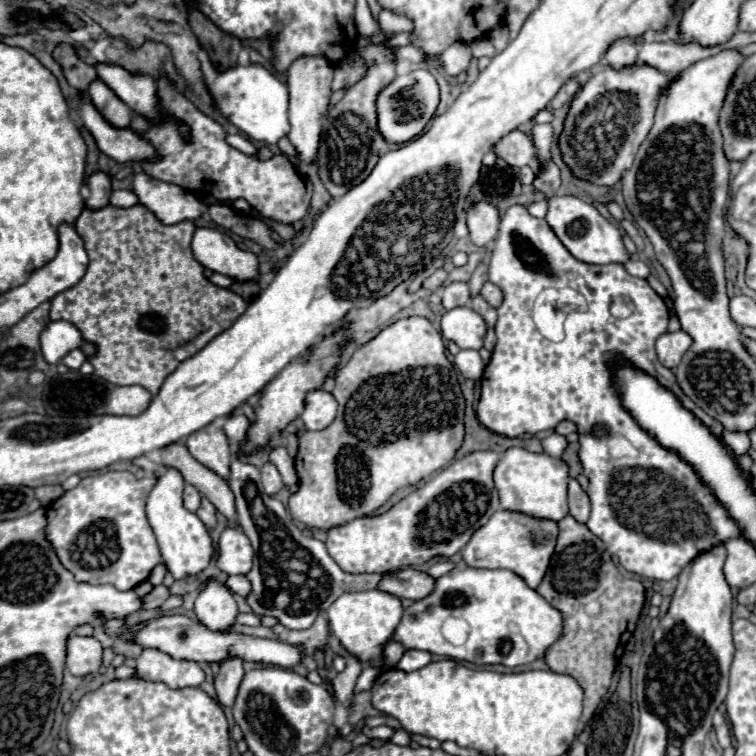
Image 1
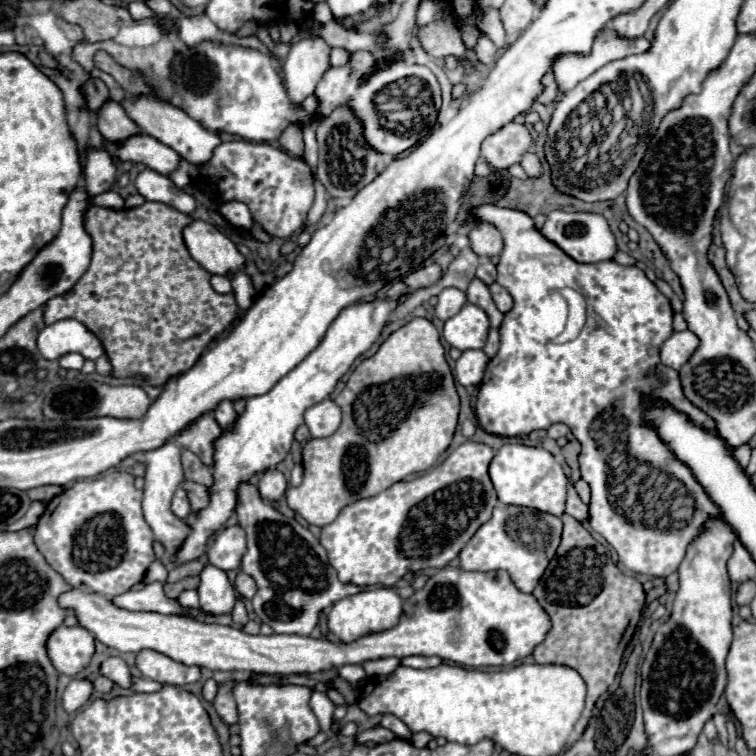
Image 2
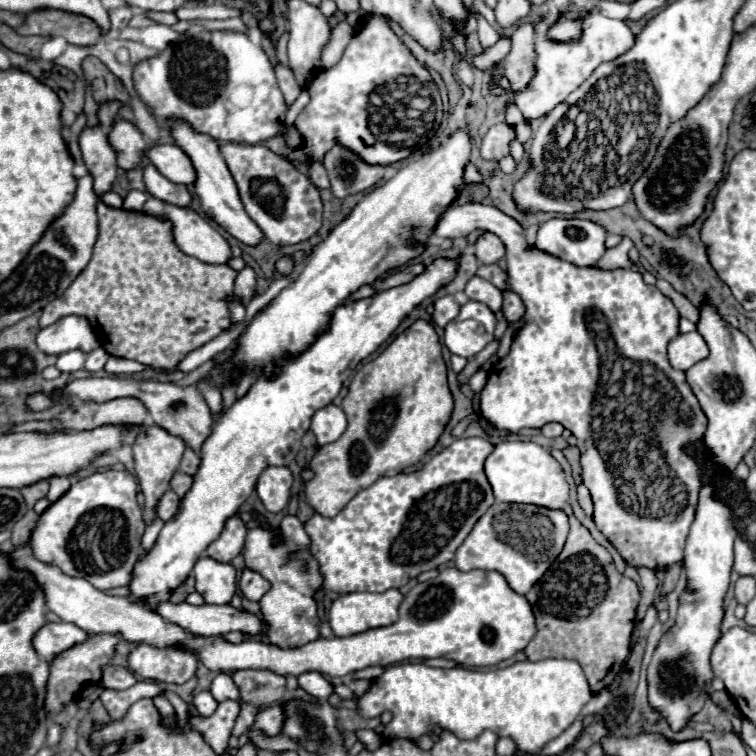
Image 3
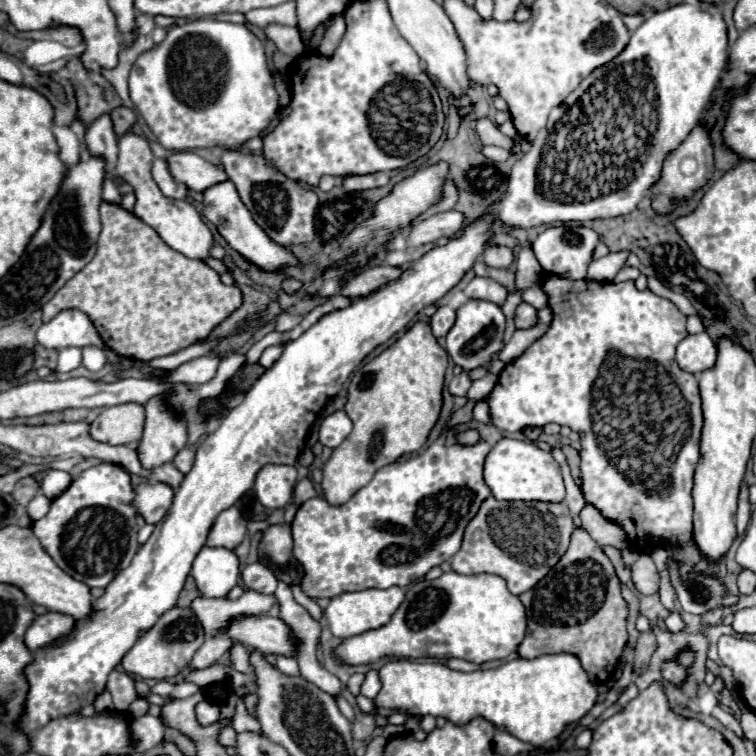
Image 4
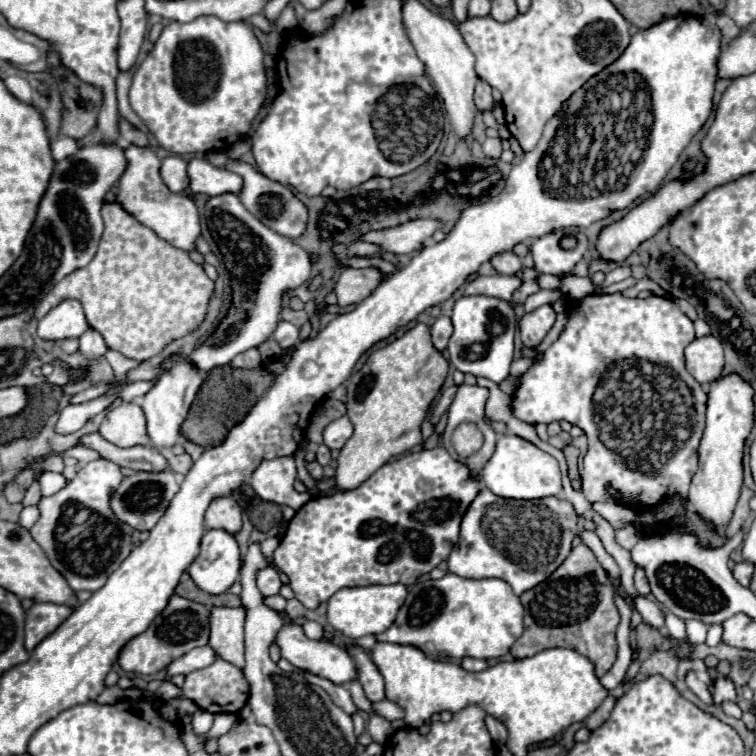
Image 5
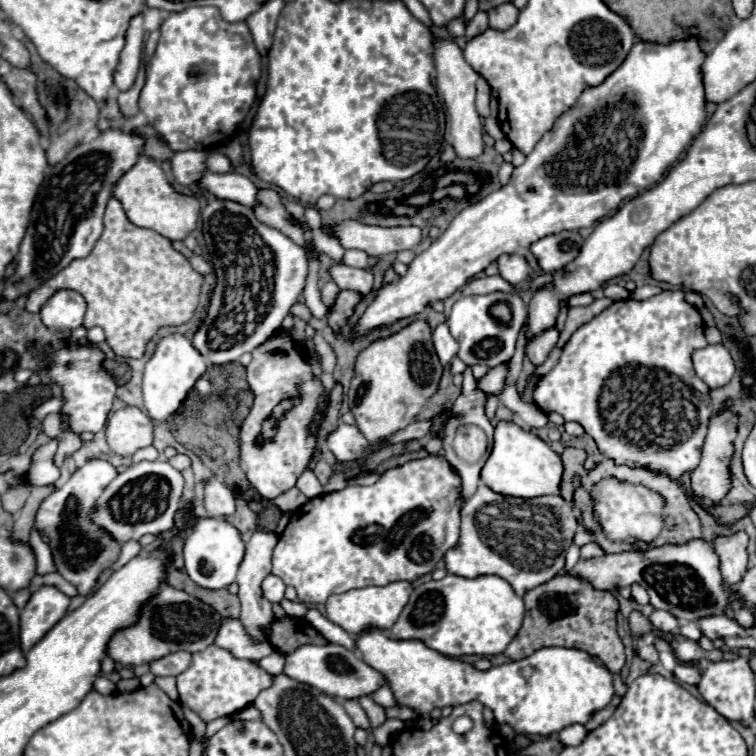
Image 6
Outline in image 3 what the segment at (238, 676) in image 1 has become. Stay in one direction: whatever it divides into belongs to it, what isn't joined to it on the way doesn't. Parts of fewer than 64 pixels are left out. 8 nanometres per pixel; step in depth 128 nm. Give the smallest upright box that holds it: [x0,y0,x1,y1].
[190,700,240,754]

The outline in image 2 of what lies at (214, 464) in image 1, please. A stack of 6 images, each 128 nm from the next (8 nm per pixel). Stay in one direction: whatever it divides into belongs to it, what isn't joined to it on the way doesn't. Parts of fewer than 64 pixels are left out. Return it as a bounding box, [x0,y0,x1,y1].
[174,414,222,468]

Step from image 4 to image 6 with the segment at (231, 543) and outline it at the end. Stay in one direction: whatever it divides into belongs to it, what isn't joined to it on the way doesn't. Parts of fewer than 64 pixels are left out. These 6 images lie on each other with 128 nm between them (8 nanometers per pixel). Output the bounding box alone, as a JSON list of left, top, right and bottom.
[204,478,234,518]

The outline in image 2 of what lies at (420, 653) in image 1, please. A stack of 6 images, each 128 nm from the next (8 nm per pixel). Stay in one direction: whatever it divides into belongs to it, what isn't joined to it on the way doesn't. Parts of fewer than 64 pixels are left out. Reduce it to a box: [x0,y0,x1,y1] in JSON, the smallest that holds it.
[402,656,442,668]

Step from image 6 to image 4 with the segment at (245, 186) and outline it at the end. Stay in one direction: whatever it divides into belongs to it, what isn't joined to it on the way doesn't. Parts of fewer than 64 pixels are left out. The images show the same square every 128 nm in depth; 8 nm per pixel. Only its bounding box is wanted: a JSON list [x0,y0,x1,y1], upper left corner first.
[166,152,228,192]

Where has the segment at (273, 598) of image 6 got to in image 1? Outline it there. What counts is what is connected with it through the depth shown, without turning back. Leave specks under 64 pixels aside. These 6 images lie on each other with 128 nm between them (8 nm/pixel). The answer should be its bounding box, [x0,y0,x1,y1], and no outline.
[226,576,250,596]

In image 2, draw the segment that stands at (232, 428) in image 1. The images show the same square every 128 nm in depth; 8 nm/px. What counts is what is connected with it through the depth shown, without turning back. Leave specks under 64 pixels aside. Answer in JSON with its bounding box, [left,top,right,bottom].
[212,400,236,428]

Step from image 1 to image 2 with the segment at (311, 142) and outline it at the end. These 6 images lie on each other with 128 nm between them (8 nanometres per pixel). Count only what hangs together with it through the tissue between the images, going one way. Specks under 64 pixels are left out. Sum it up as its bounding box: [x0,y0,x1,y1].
[284,38,330,108]

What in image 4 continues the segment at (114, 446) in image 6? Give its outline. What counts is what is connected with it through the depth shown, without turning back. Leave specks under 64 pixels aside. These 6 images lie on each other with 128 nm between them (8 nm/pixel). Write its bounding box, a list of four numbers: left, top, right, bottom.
[90,404,144,444]

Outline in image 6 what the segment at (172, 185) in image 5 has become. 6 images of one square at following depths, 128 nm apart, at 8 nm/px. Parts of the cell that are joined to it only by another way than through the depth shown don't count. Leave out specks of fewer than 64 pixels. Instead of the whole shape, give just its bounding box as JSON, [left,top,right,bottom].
[172,150,206,186]

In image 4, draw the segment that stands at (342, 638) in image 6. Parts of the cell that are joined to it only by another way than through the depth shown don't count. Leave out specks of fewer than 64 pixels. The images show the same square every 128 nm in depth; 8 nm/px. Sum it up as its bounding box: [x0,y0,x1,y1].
[360,670,380,699]

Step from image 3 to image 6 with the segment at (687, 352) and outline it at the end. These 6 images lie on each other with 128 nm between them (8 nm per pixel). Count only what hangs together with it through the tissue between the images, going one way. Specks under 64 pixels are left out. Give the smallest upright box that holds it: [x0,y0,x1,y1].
[692,344,734,388]

